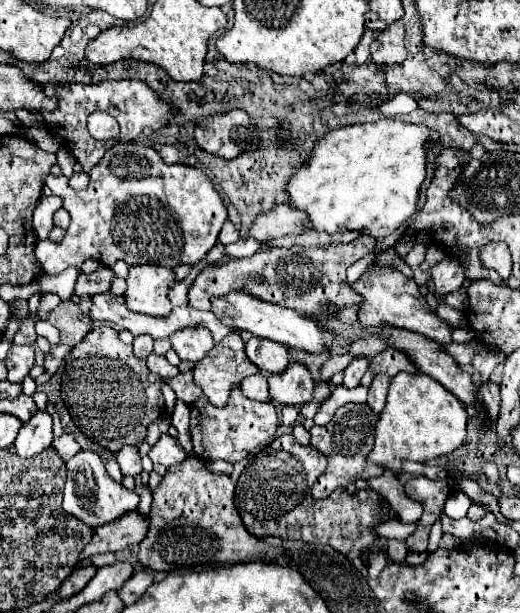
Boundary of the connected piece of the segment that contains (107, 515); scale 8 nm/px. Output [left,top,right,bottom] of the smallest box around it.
[64,451,138,527]

